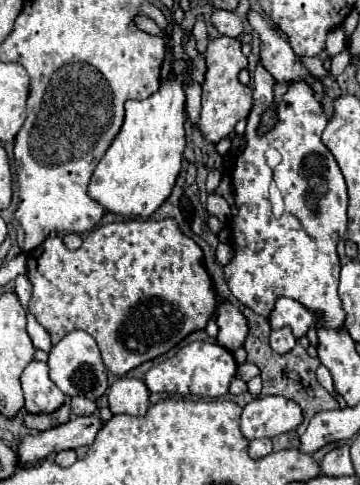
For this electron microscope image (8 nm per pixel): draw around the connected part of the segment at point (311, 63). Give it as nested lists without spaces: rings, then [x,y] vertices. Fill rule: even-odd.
[[[312,56],[312,58],[300,58],[300,62],[304,64],[304,68],[312,74],[312,76],[316,76],[316,78],[320,78],[320,76],[328,76],[328,72],[324,70],[324,66],[322,66],[322,62],[320,62],[320,58],[318,56]]]

